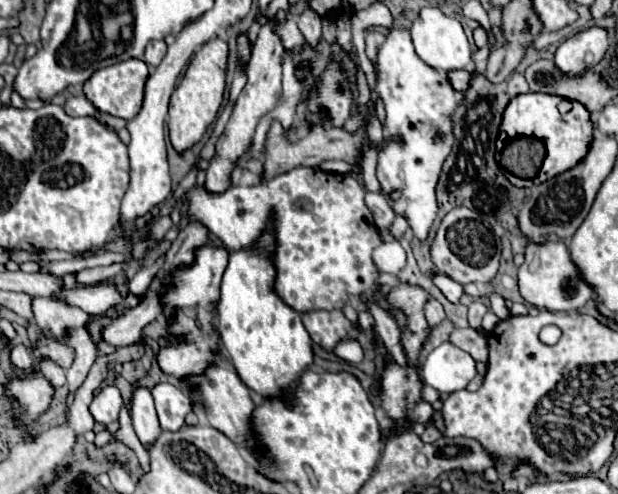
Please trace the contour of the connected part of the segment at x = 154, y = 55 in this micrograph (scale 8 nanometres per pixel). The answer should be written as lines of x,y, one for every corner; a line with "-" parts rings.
149,41
143,61
153,69
153,67
157,67
157,63
161,63
161,59
165,57
165,51
167,51
165,41

